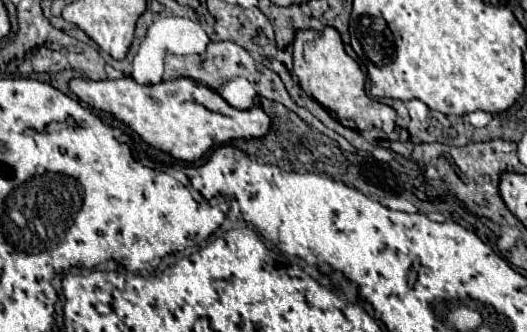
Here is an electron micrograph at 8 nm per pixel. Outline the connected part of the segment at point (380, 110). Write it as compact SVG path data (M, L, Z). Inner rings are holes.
M326 25L320 31L316 29L296 31L292 49L294 49L292 53L294 75L298 77L298 83L308 97L314 97L320 105L334 111L338 119L352 119L358 125L358 129L366 129L366 131L382 129L386 133L392 133L396 125L396 111L390 105L366 97L364 75L358 63L346 55L340 41L340 33L334 27Z

